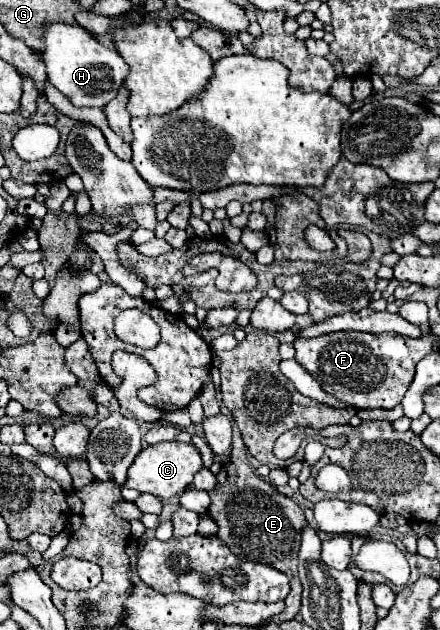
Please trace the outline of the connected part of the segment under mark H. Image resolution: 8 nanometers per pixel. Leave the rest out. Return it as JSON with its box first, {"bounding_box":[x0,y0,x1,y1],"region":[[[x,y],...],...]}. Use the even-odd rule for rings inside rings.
{"bounding_box":[42,22,128,108],"region":[[[54,22],[52,26],[44,26],[42,58],[46,64],[48,82],[58,88],[76,108],[104,108],[118,94],[128,74],[128,64],[120,58],[120,54],[102,46],[86,28],[78,24]]]}

